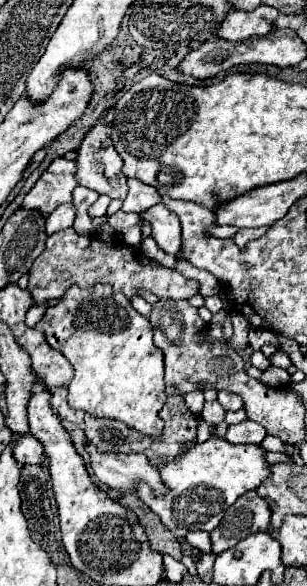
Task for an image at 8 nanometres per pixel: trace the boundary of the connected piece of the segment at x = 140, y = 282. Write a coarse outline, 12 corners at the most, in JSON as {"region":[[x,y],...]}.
{"region":[[73,228],[47,238],[29,270],[35,306],[73,284],[127,298],[191,298],[199,282],[141,266],[139,250]]}

